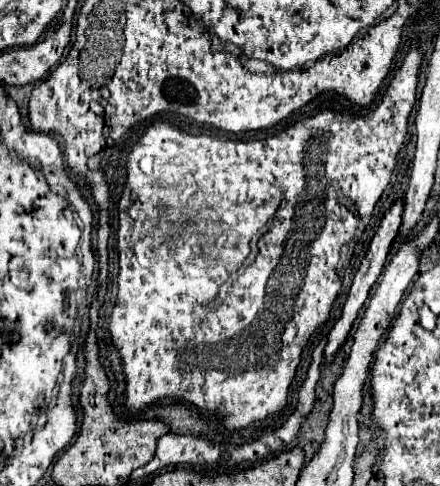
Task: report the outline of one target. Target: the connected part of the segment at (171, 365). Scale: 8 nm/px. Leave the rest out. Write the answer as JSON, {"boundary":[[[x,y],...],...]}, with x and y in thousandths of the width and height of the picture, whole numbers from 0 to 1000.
{"boundary":[[[939,86],[930,115],[898,148],[866,214],[834,243],[802,243],[752,226],[734,226],[716,235],[707,247],[675,251],[639,276],[559,290],[480,274],[439,280],[380,251],[352,251],[330,267],[330,276],[316,284],[289,329],[289,387],[298,399],[298,424],[280,440],[270,440],[270,605],[248,663],[257,708],[280,737],[280,757],[289,774],[284,831],[293,844],[316,844],[343,831],[348,823],[393,815],[430,823],[448,840],[498,848],[511,864],[511,877],[520,885],[534,885],[566,877],[580,864],[598,864],[607,852],[620,852],[648,835],[652,802],[684,745],[689,712],[698,712],[707,687],[748,654],[752,626],[775,593],[770,551],[798,531],[807,502],[816,498],[830,465],[839,461],[861,403],[889,370],[898,321],[911,296],[920,292],[925,247],[943,214],[948,148],[957,119],[961,111],[948,103]]]}

